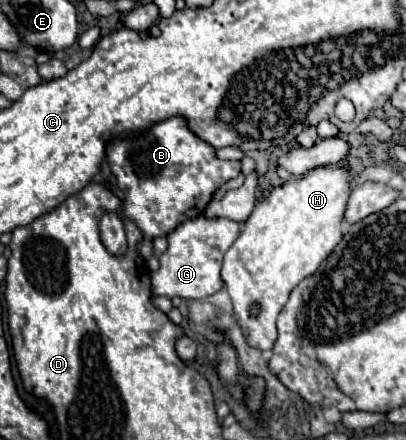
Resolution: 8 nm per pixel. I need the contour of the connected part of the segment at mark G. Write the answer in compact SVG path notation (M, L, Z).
M195 217L191 221L181 223L173 233L167 235L169 247L159 257L161 267L151 273L151 291L153 297L181 297L181 299L205 299L217 293L223 287L219 277L221 261L225 251L239 235L239 223L231 219L205 219Z

